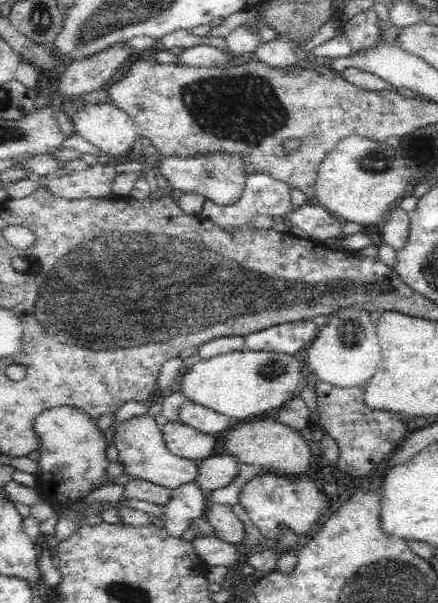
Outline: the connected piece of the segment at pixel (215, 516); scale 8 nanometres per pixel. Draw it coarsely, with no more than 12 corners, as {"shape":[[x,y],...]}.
{"shape":[[214,507],[207,521],[229,544],[247,538],[247,526],[231,507]]}

